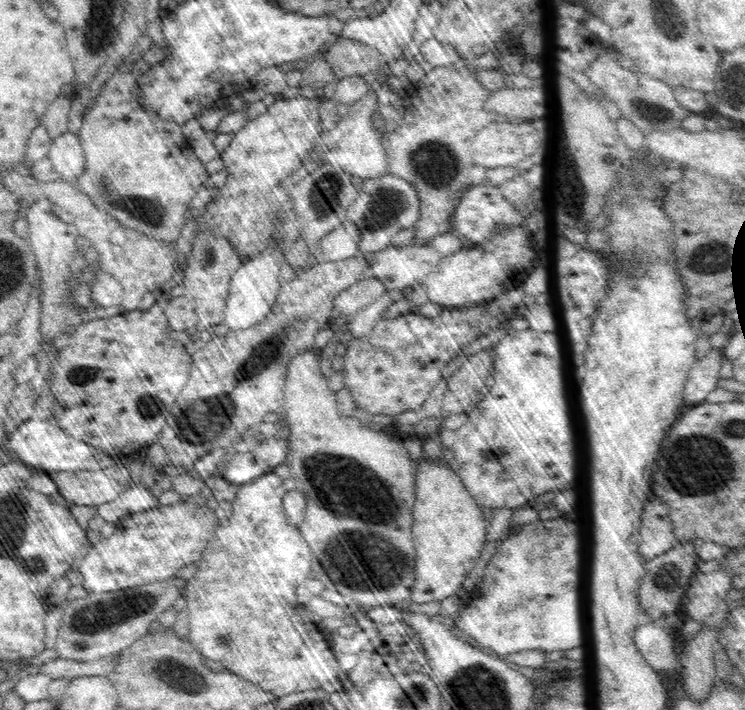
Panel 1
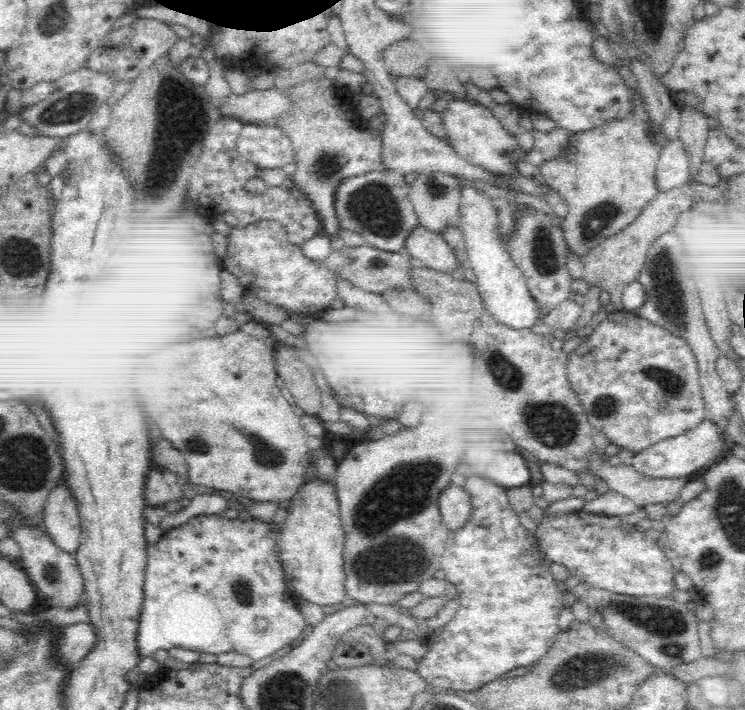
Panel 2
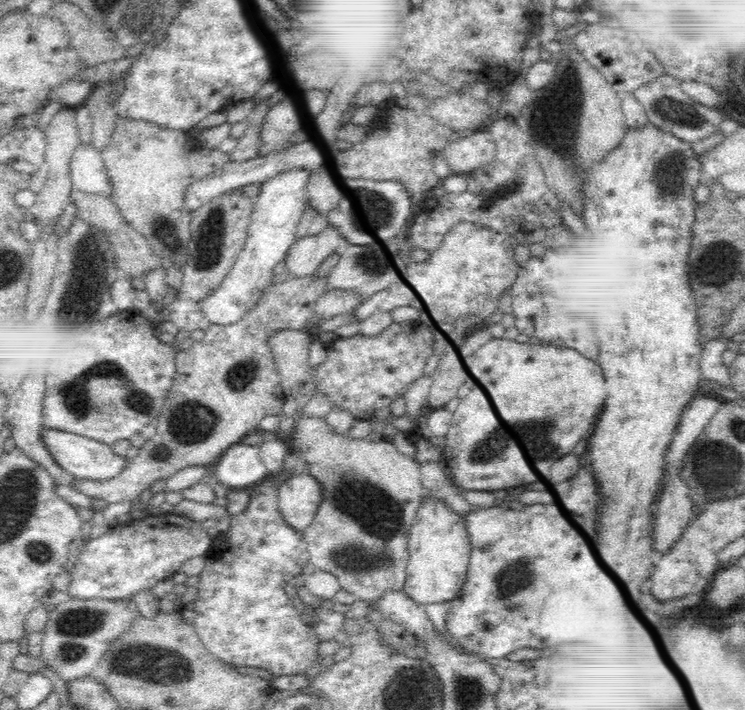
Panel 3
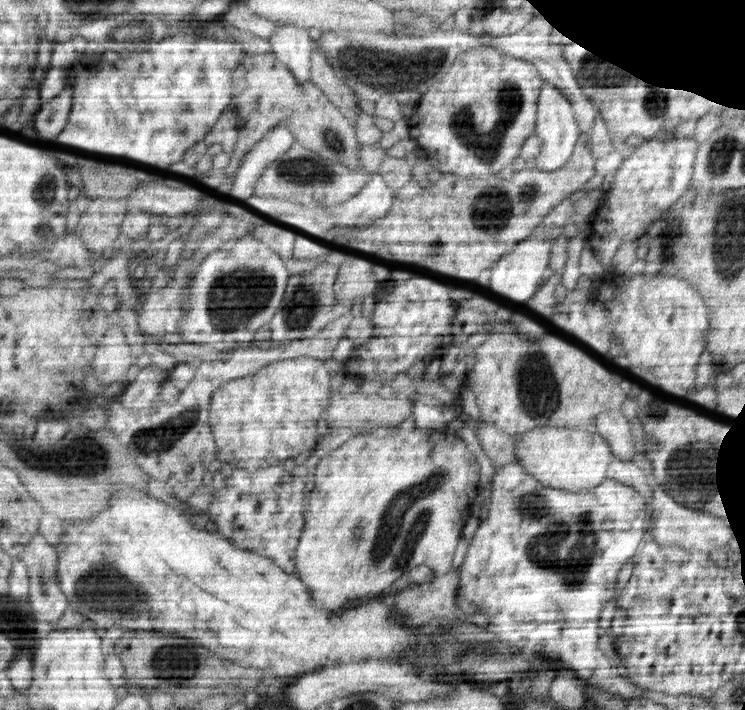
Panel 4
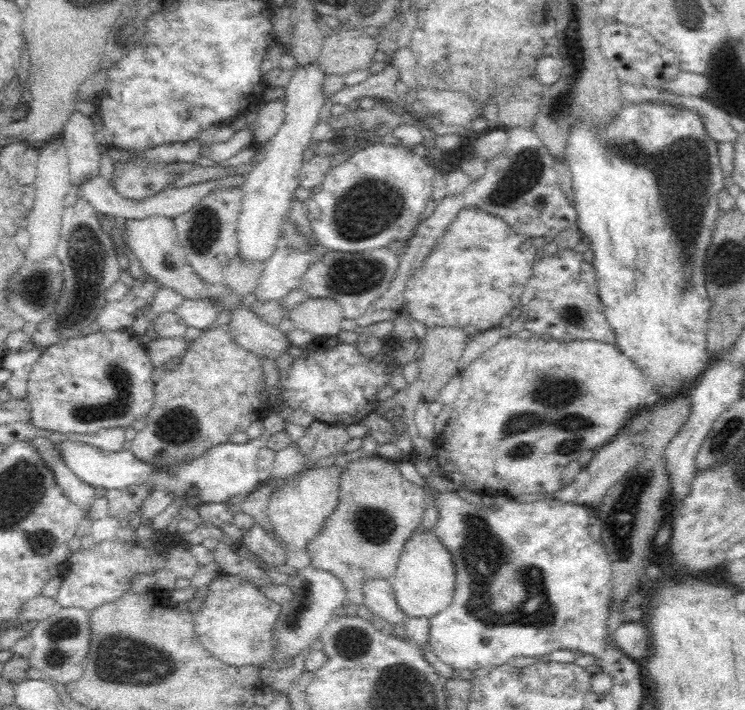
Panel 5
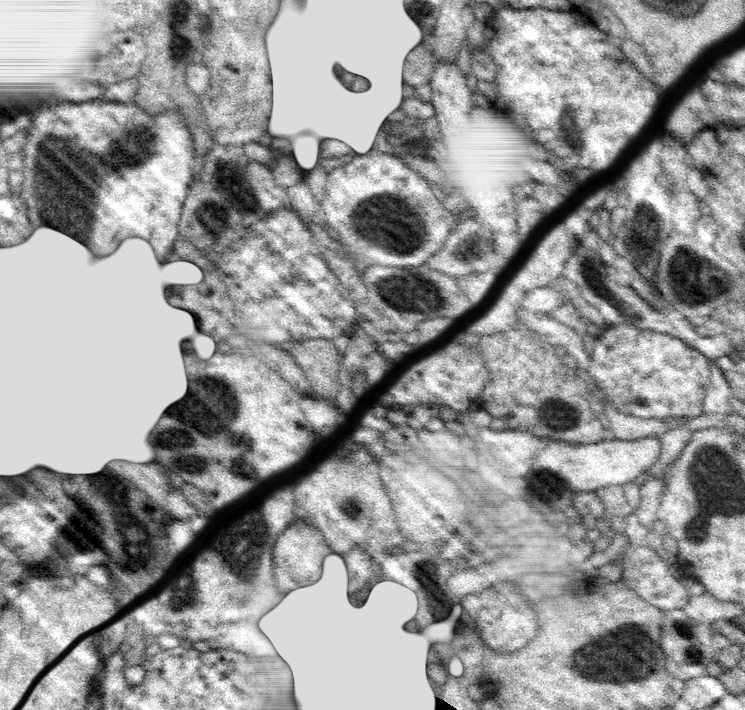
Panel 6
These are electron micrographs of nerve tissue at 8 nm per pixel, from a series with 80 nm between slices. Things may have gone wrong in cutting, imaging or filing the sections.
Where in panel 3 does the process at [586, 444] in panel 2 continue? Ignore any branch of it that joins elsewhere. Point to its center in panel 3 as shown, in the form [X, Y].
[222, 386]

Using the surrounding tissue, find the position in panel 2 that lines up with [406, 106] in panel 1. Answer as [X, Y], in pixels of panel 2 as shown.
[353, 107]

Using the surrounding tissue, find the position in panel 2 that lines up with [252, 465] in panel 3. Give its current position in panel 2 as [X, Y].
[498, 469]

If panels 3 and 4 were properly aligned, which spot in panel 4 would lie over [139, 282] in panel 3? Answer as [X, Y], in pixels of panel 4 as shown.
[374, 120]

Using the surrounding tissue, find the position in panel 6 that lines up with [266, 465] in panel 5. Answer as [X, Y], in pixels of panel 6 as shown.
[467, 453]

